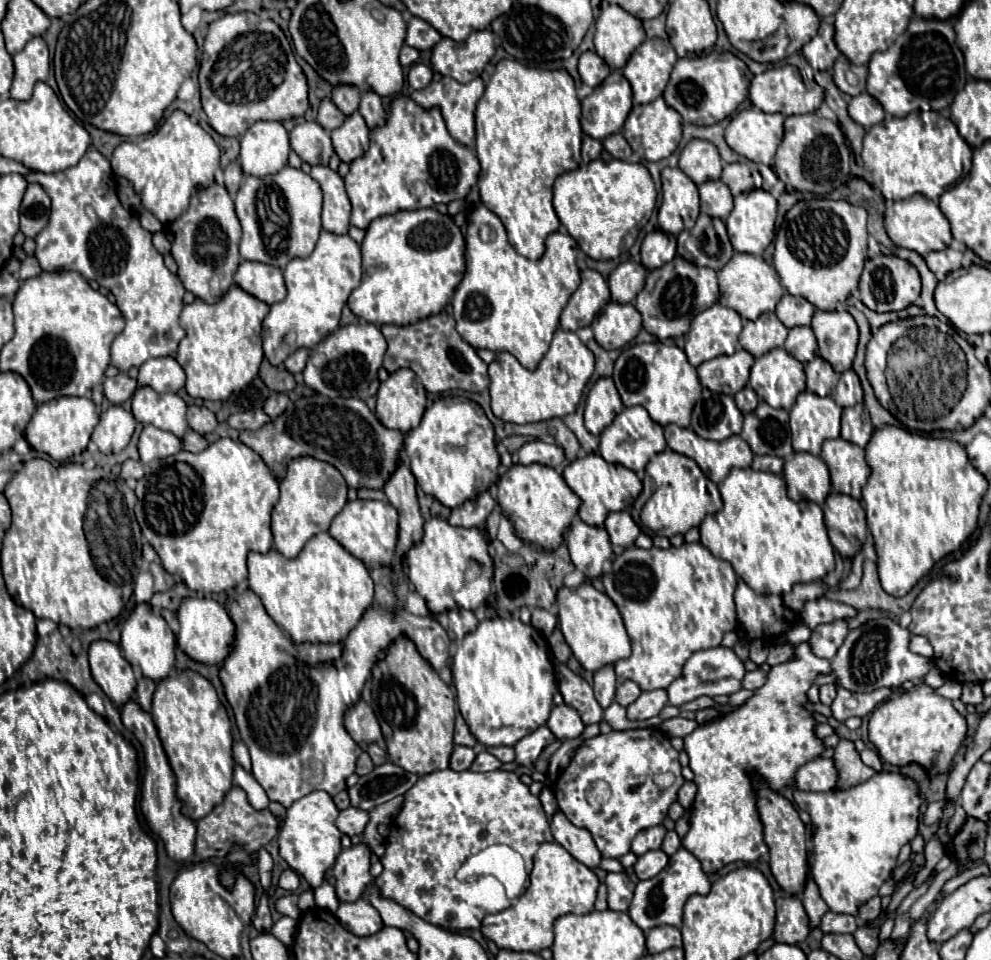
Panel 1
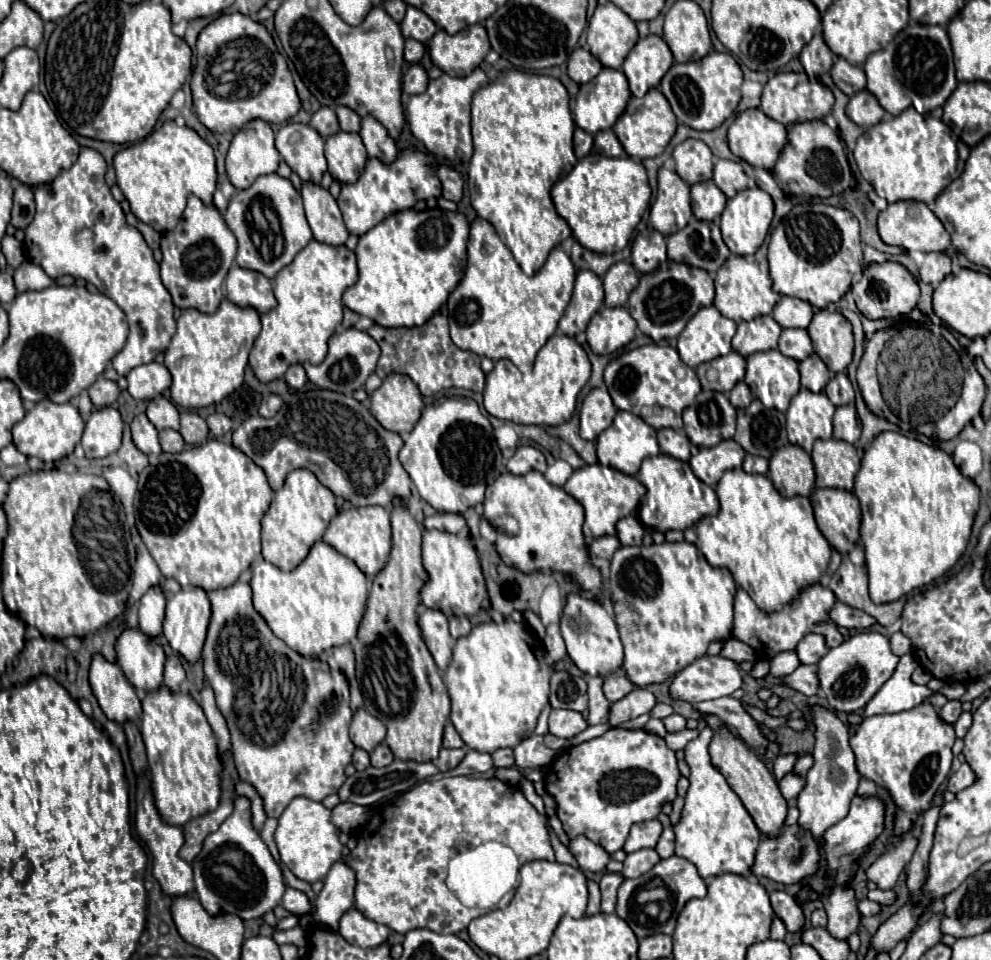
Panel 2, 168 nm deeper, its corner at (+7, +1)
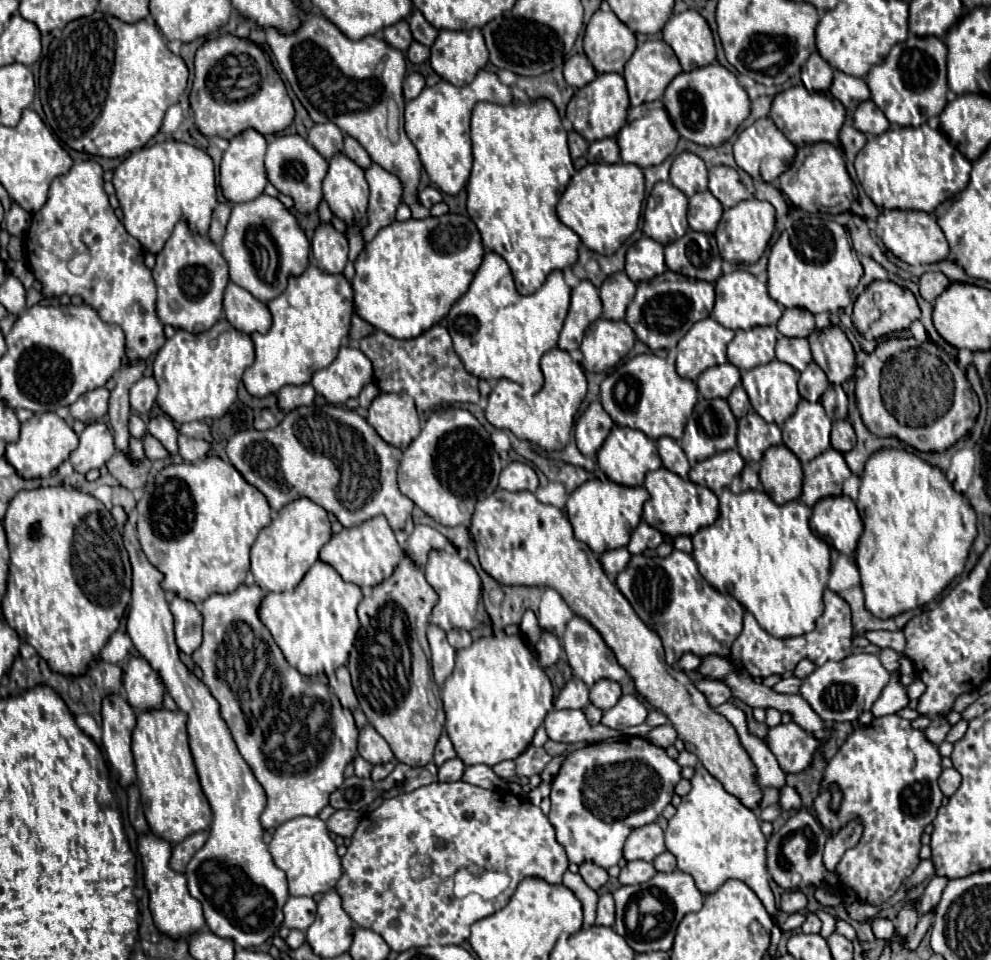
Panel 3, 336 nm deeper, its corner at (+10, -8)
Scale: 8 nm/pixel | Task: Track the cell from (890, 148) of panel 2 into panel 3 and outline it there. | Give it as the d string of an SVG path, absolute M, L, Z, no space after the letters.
M924 123L919 127L893 127L883 135L869 137L855 159L855 169L863 191L879 209L933 213L939 203L965 189L971 163L942 131Z

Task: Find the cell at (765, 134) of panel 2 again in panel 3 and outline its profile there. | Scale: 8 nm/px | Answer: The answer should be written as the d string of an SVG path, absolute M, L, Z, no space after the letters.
M769 117L757 119L751 127L741 131L733 145L733 155L737 165L743 171L747 171L755 181L767 181L767 183L775 181L781 173L785 173L785 169L789 169L789 161L793 161L795 153L797 147L777 129L777 125L773 125Z

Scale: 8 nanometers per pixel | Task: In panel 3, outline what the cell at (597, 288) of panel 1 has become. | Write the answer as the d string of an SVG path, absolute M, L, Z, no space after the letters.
M581 281L571 291L571 307L563 331L559 335L559 347L569 353L577 351L585 335L585 329L599 317L601 317L599 291L591 281Z

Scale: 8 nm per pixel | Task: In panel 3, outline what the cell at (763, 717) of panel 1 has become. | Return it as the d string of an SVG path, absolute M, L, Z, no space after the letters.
M697 765L691 785L691 791L683 797L677 813L669 819L669 827L665 829L665 845L667 851L675 855L677 869L689 873L703 895L717 891L727 879L739 879L747 883L769 915L775 917L777 909L769 887L769 873L765 869L767 837L761 833L757 815L737 797L729 795L703 765Z

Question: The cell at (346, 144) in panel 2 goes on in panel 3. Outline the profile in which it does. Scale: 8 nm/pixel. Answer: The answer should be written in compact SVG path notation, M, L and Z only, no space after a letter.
M343 153L335 155L323 181L323 197L331 213L347 225L349 221L357 221L357 217L365 217L369 187L363 169Z

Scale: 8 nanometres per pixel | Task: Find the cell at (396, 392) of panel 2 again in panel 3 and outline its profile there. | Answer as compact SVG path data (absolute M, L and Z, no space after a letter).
M379 393L369 407L367 421L385 443L401 451L419 433L419 413L407 393Z

